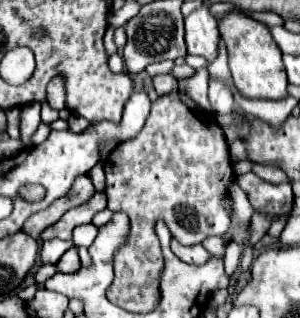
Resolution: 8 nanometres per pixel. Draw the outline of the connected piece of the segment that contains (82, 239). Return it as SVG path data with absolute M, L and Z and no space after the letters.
M94 224L78 226L78 228L74 228L74 238L72 238L72 242L74 242L76 246L84 246L84 248L88 248L88 246L94 242L96 234L98 234L98 228L96 228Z

